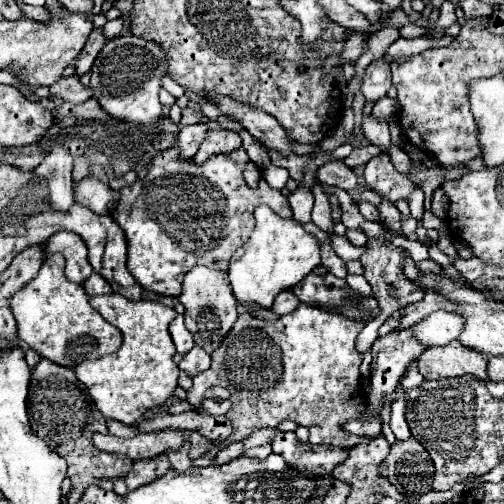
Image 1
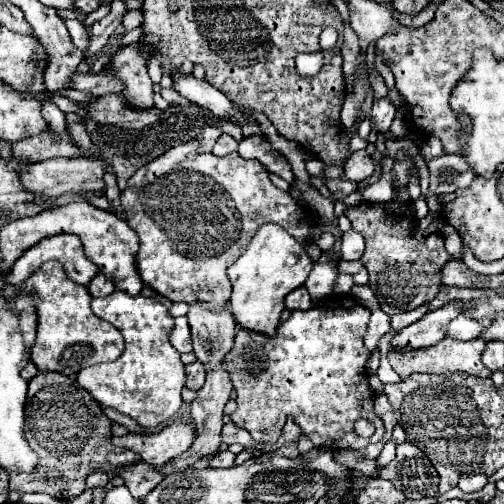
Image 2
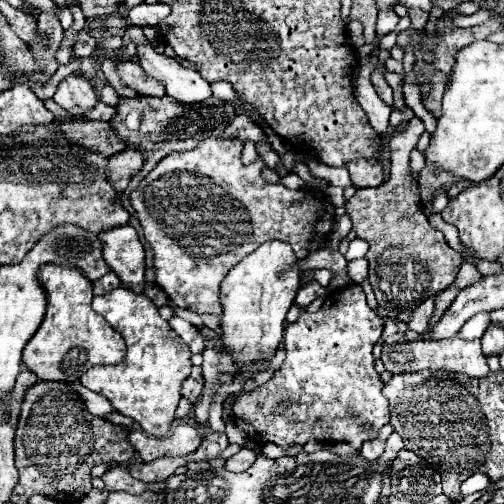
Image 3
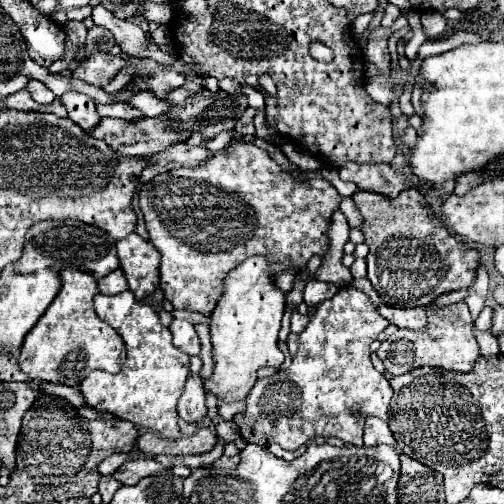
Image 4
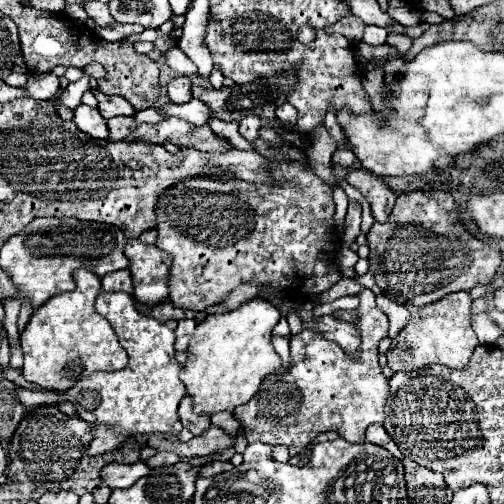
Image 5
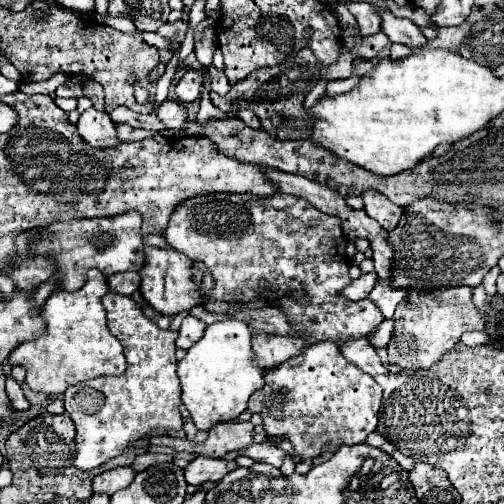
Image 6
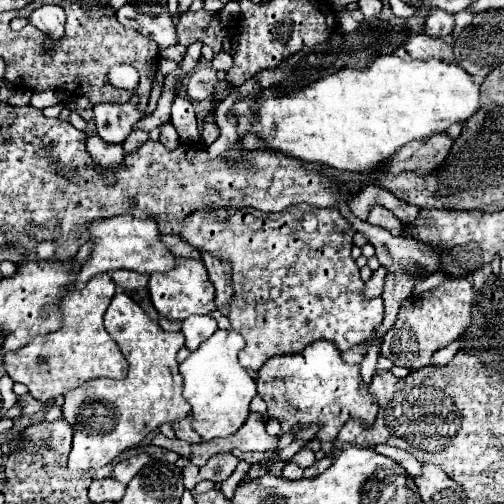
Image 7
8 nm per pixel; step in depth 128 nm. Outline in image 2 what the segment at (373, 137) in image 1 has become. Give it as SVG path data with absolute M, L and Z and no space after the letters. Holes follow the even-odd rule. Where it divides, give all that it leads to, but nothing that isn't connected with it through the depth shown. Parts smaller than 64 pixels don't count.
M388 98L376 100L372 106L372 128L376 128L376 132L388 132L390 124L394 120L394 106L388 102Z

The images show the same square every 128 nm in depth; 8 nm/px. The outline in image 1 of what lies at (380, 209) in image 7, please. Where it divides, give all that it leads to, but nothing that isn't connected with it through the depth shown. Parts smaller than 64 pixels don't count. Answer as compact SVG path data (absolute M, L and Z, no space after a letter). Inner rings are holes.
M368 144L368 146L358 146L358 148L352 150L350 156L344 158L344 164L346 164L346 166L364 166L368 160L372 160L372 158L378 156L378 154L380 154L380 148L376 148L376 146L372 146L372 144Z

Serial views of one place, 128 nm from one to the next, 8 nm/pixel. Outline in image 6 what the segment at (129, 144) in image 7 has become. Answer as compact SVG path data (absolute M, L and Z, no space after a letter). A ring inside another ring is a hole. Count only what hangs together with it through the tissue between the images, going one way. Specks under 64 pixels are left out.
M116 124L116 130L118 130L120 142L136 142L136 140L144 140L144 138L154 136L152 130L138 130L138 128L132 128L130 124Z

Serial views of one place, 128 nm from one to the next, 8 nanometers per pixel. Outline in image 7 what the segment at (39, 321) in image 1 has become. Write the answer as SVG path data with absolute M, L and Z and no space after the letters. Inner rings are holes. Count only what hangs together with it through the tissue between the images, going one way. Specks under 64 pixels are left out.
M110 274L94 276L90 282L66 292L58 304L62 312L62 328L36 336L26 348L8 352L4 356L6 374L14 382L28 386L30 394L42 402L48 402L54 396L64 396L92 378L124 378L128 372L128 362L102 322L114 292L116 284L112 282Z

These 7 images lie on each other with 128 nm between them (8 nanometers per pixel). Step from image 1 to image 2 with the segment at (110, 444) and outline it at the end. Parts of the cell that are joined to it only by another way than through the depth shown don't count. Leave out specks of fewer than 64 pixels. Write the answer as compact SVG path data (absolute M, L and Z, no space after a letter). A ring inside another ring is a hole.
M174 422L156 434L126 434L114 436L112 444L136 452L152 466L164 466L178 458L194 442L194 428L188 422Z

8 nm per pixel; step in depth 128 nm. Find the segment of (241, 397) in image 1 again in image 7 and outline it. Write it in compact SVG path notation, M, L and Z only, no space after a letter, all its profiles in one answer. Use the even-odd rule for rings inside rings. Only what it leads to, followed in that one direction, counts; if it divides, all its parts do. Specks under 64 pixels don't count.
M318 340L298 354L268 360L260 368L256 382L258 396L268 406L268 418L276 418L282 424L282 432L292 432L294 436L302 428L316 424L318 432L314 440L322 444L326 456L332 454L336 436L348 420L362 420L364 428L376 420L378 404L360 378L360 366L344 362L338 348L328 340Z

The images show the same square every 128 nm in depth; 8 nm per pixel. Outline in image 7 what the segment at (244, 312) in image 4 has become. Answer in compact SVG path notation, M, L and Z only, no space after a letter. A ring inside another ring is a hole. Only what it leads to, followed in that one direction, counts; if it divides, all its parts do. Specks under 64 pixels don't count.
M216 330L206 342L198 346L182 364L184 400L192 406L192 428L204 442L218 436L234 434L248 418L250 400L256 396L256 380L238 364L238 352L246 340L236 330Z

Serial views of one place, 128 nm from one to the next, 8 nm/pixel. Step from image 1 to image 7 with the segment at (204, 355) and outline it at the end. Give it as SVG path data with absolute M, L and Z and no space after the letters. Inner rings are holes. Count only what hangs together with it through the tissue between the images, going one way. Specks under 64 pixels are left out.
M190 414L184 420L172 424L172 428L176 432L176 438L180 438L180 440L186 440L186 442L200 442L202 440L200 434L192 428L192 416Z

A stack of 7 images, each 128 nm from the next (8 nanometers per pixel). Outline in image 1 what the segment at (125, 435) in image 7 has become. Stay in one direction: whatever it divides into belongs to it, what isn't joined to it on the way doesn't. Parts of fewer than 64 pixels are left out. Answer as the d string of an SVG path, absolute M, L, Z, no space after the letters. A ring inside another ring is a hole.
M100 294L90 298L90 306L102 314L106 322L114 322L122 332L122 348L98 360L84 360L78 364L76 376L88 386L88 392L104 418L124 424L138 422L146 410L162 406L174 392L178 380L178 366L174 364L174 344L168 324L176 318L176 310L152 300L128 300L120 294Z

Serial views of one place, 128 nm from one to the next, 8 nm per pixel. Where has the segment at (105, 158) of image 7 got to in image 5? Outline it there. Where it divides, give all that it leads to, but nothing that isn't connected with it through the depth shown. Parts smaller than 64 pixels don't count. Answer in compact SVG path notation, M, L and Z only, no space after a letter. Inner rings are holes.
M78 104L74 108L74 124L86 132L92 138L108 138L108 128L106 128L106 118L98 112L98 108Z

